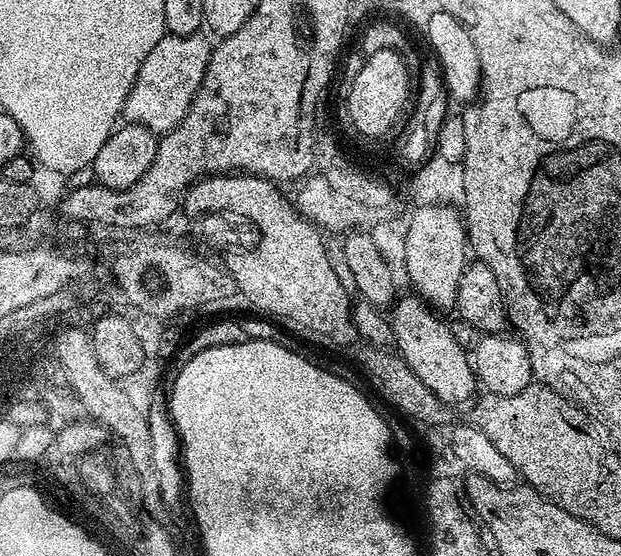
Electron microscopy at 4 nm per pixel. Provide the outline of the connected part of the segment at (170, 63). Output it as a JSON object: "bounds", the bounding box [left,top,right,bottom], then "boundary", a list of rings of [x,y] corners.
{"bounds":[122,34,212,134],"boundary":[[[167,34],[156,42],[156,46],[152,46],[152,54],[144,58],[136,82],[122,107],[122,116],[129,123],[144,126],[155,134],[165,134],[180,123],[184,114],[188,114],[188,106],[192,106],[194,95],[200,90],[204,70],[208,70],[210,61],[212,44],[204,37],[202,34]]]}

